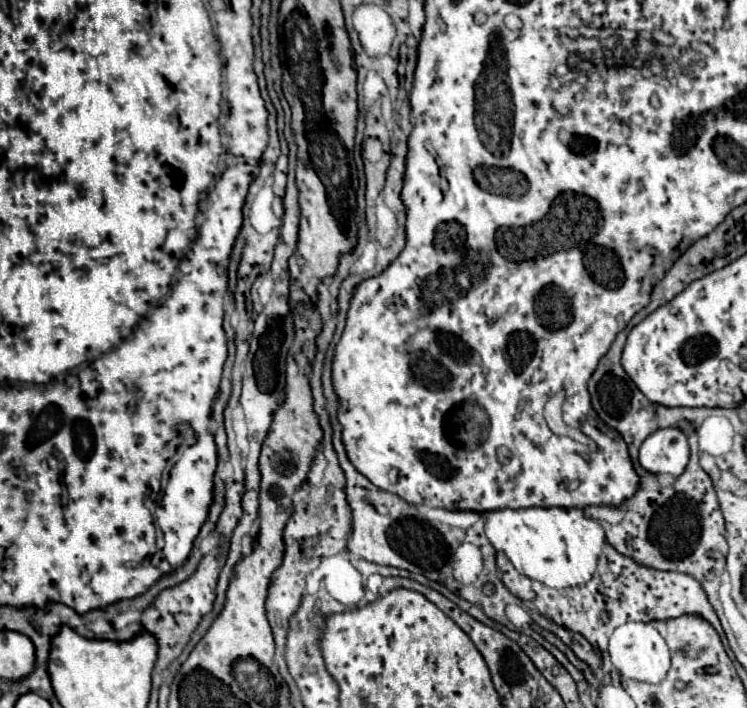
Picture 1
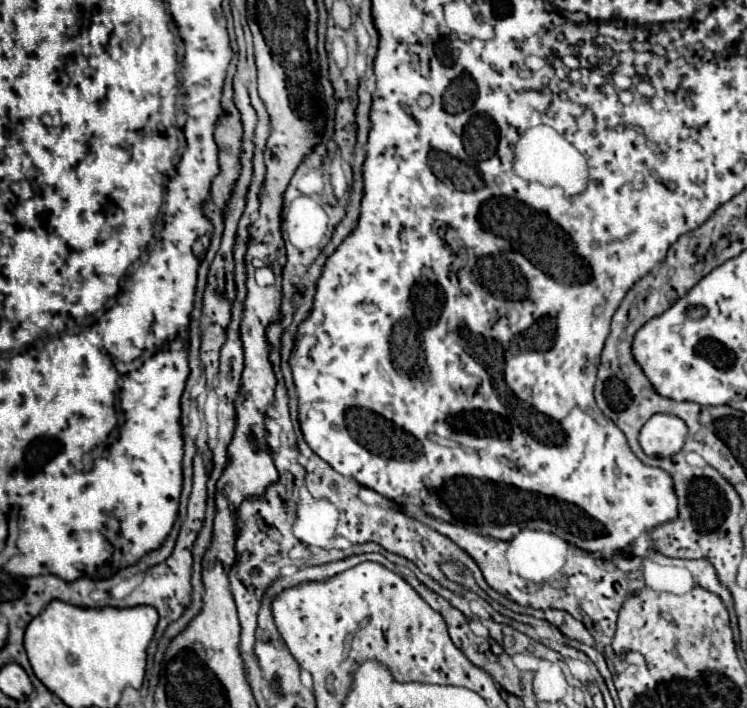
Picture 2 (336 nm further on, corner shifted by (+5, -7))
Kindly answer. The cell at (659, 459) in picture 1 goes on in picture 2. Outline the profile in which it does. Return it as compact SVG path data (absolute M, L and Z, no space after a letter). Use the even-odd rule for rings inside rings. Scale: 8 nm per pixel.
M655 414L641 428L639 444L649 456L673 456L683 448L687 438L687 424L679 416Z

